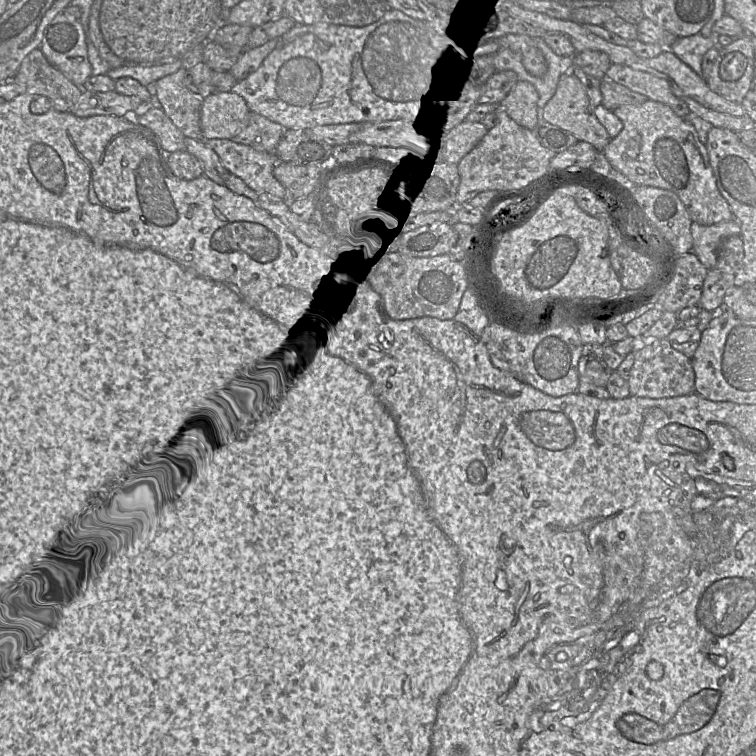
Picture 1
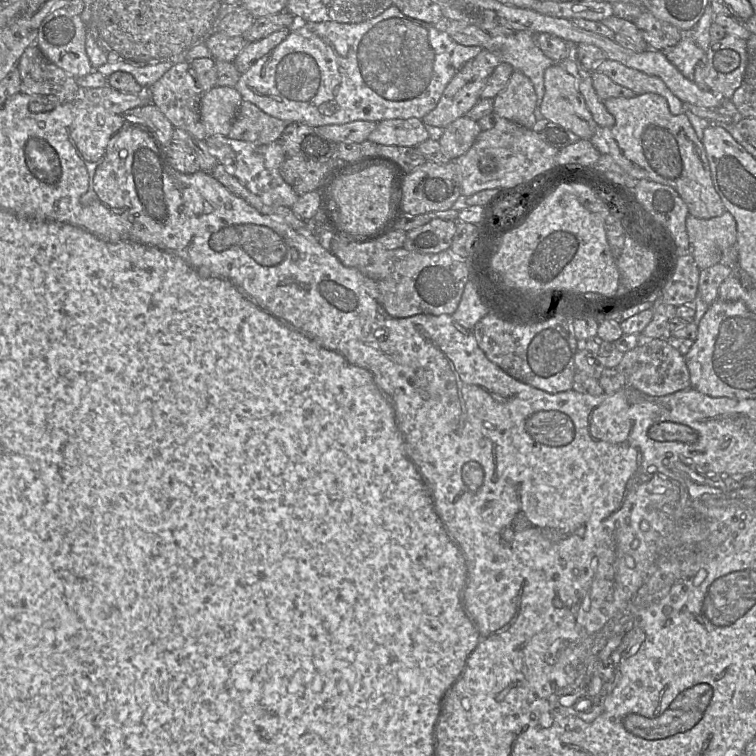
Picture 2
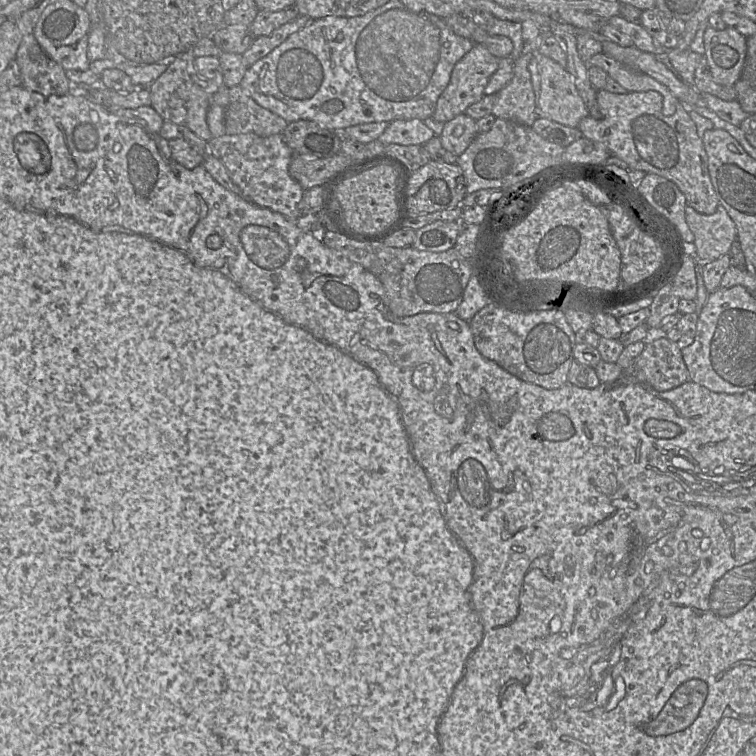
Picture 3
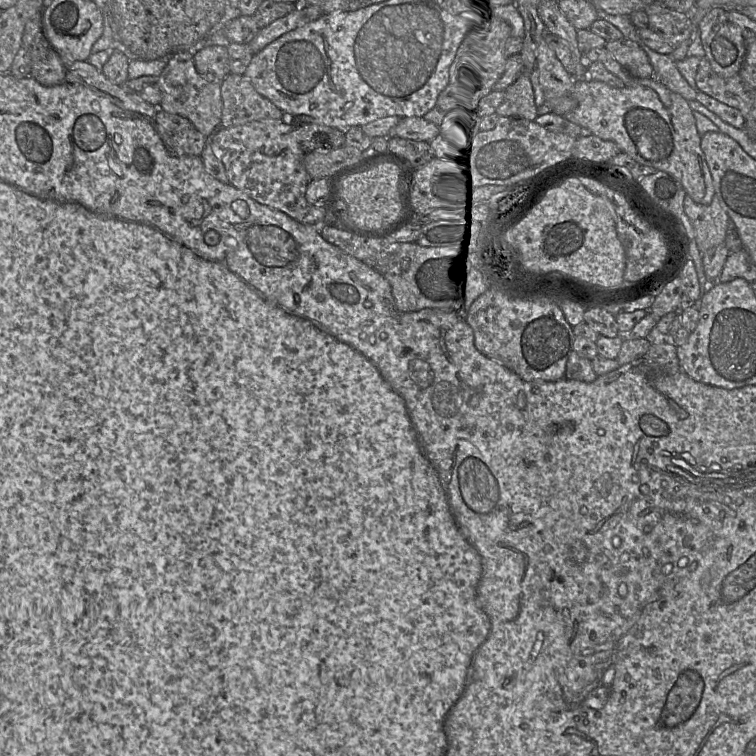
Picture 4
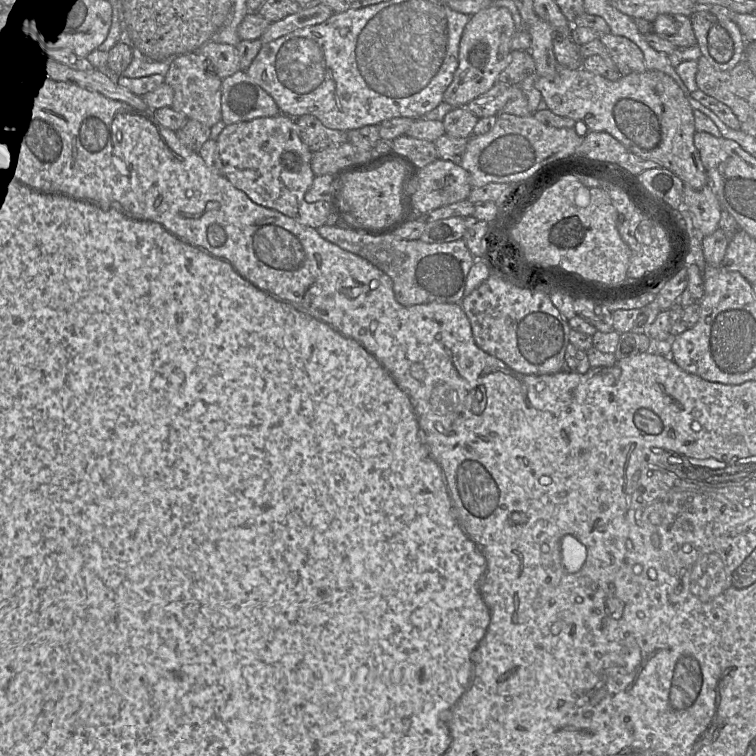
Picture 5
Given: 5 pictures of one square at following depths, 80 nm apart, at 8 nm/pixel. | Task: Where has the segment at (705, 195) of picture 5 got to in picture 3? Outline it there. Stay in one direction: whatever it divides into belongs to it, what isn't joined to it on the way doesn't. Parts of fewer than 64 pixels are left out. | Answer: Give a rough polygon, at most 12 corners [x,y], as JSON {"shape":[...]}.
{"shape":[[721,204],[711,215],[687,205],[690,248],[707,263],[729,253],[737,228]]}

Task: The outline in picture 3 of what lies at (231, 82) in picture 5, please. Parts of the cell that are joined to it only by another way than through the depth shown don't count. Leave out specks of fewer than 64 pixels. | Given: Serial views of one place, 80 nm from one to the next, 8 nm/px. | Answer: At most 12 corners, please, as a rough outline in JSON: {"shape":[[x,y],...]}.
{"shape":[[229,88],[226,134],[282,134],[289,123]]}

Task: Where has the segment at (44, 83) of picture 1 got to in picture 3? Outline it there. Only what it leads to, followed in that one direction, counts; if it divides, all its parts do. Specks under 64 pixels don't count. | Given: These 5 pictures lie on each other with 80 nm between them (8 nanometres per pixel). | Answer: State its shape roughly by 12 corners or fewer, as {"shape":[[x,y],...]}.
{"shape":[[34,34],[16,53],[22,86],[44,96],[75,91]]}

